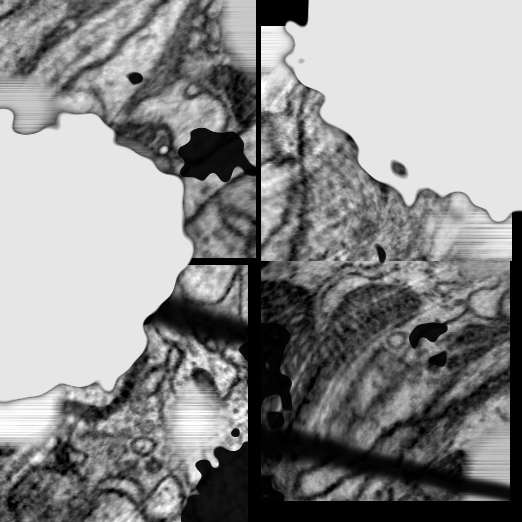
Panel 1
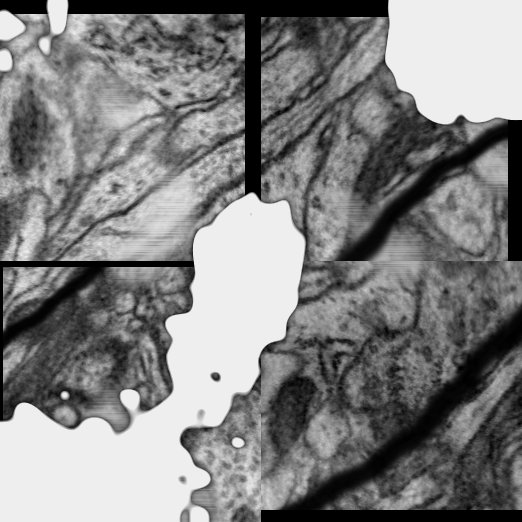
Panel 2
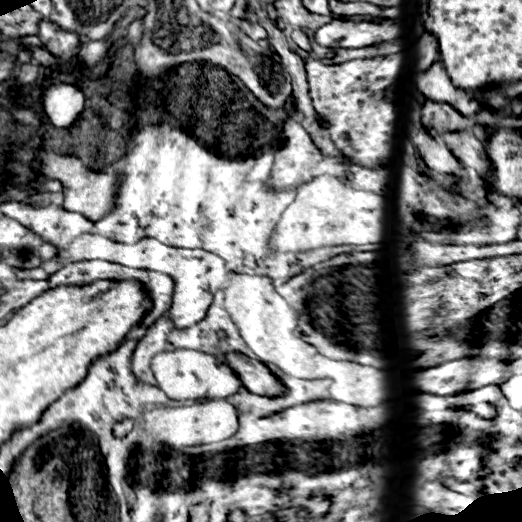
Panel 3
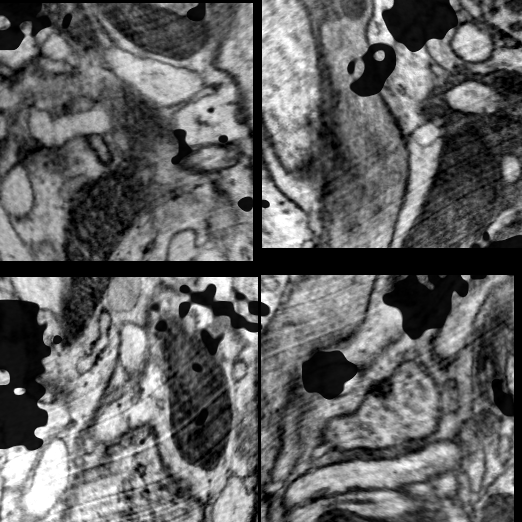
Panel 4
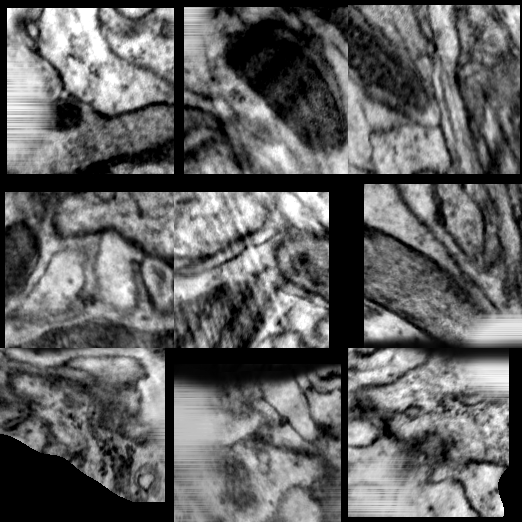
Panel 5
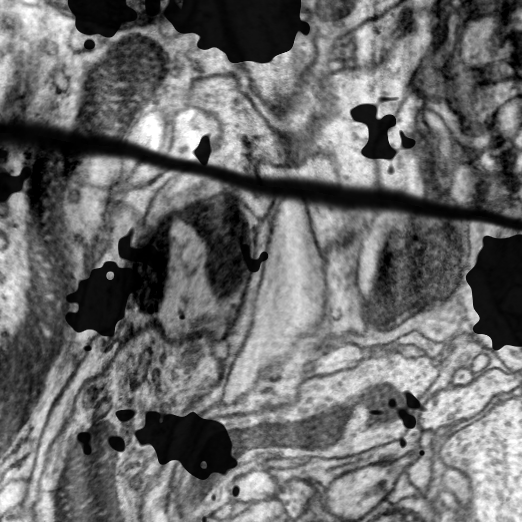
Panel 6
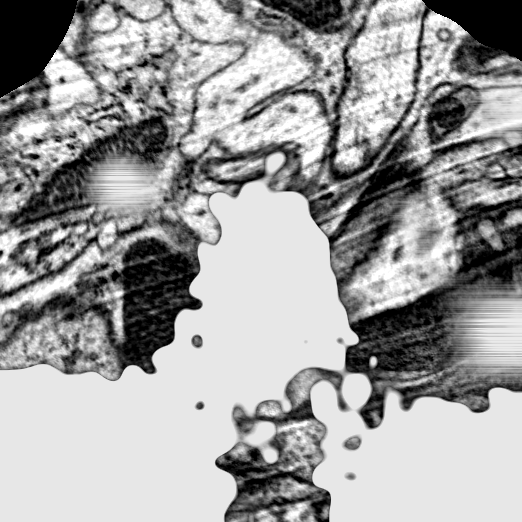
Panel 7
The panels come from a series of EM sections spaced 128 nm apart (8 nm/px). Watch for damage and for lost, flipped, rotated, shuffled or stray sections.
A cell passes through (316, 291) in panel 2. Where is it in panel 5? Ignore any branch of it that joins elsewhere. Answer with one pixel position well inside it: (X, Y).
(158, 277)

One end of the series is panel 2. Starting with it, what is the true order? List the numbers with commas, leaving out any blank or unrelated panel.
2, 1, 6, 3, 7, 4, 5

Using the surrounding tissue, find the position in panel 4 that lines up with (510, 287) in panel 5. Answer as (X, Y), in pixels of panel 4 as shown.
(334, 471)

